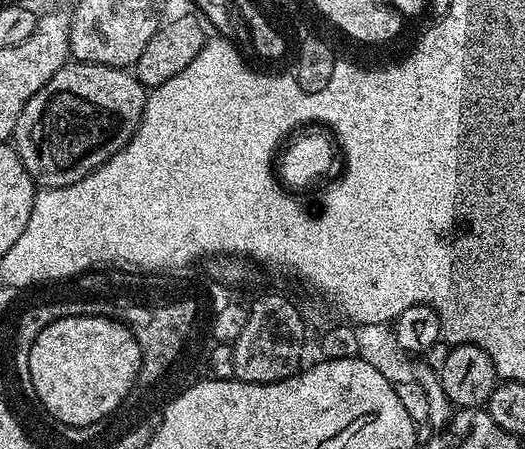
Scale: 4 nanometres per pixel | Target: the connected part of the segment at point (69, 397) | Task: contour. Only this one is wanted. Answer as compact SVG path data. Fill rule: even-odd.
M92 312L75 314L69 318L54 320L42 332L30 348L30 379L34 392L42 404L52 410L54 420L67 426L89 426L98 420L115 415L120 405L125 405L136 382L140 366L140 350L136 337L125 323L112 318L97 317Z

